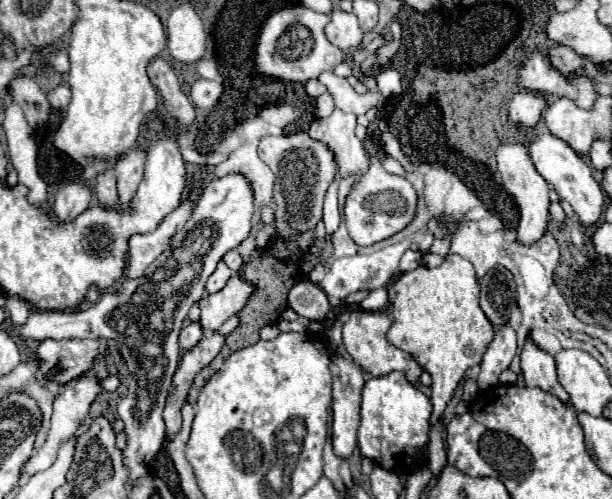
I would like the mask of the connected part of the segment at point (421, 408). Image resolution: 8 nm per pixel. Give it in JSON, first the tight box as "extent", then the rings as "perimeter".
{"extent":[358,371,430,475],"perimeter":[[[394,371],[384,377],[368,379],[362,389],[362,423],[358,429],[358,445],[362,457],[372,459],[376,465],[388,471],[410,475],[414,469],[418,469],[418,461],[422,459],[420,453],[428,445],[430,413],[430,399],[412,383],[408,383],[402,373]]]}

